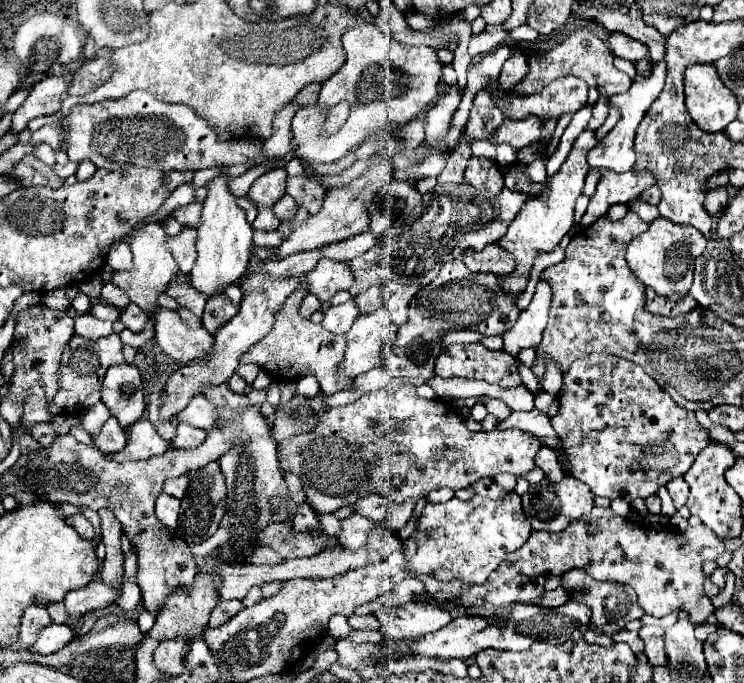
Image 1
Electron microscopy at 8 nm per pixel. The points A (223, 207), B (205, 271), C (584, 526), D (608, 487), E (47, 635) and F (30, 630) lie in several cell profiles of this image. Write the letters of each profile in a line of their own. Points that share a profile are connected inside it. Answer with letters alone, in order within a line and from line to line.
A B
C
D
E
F

